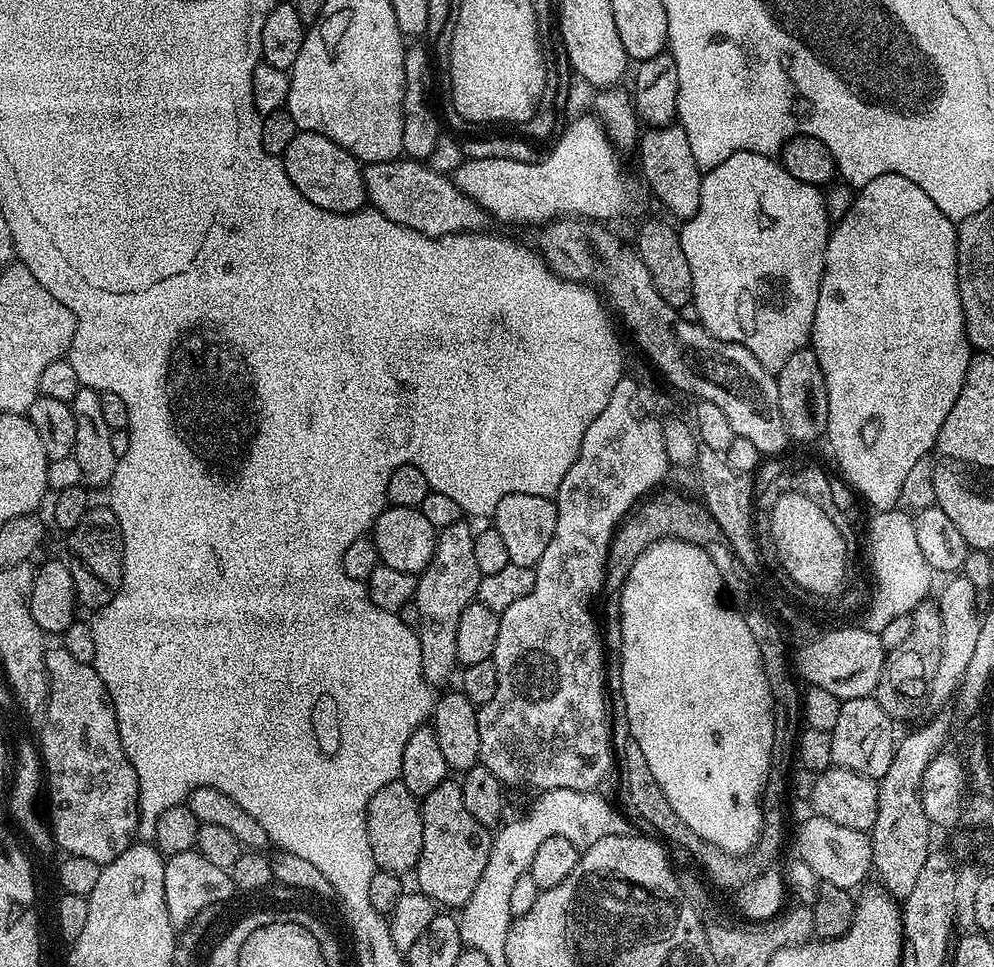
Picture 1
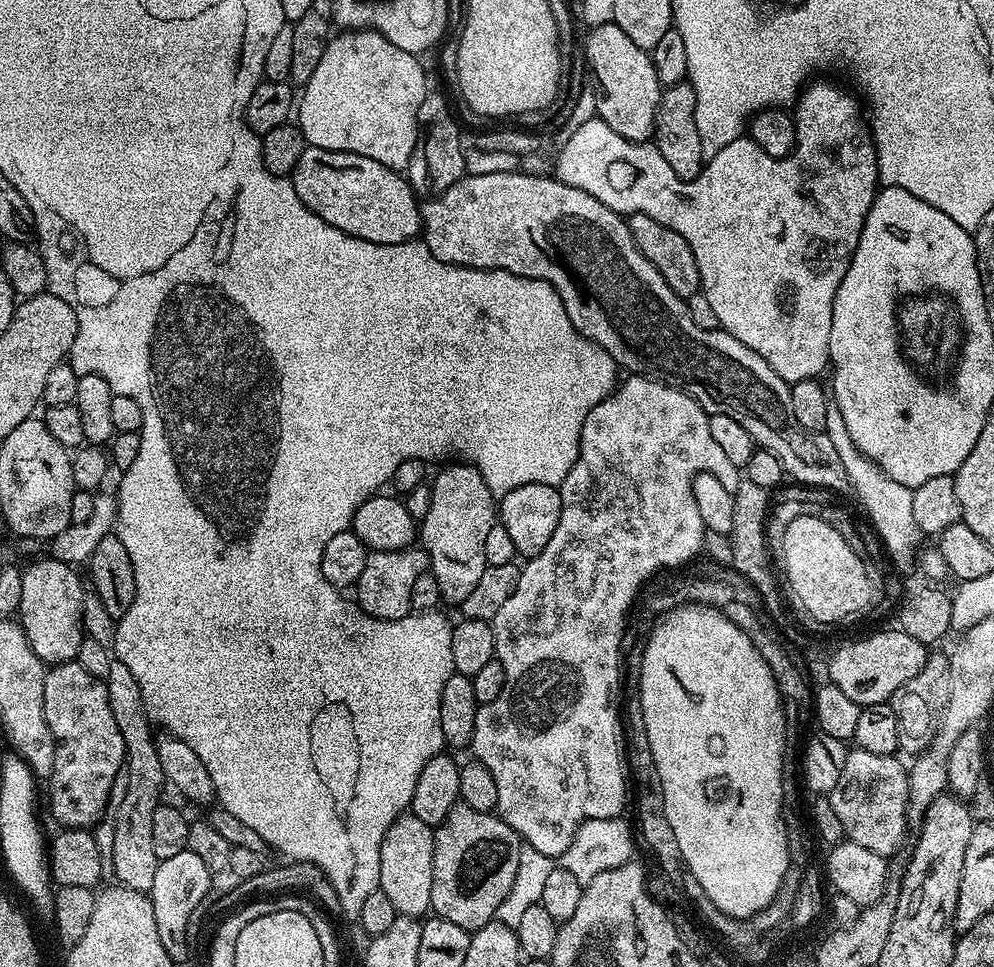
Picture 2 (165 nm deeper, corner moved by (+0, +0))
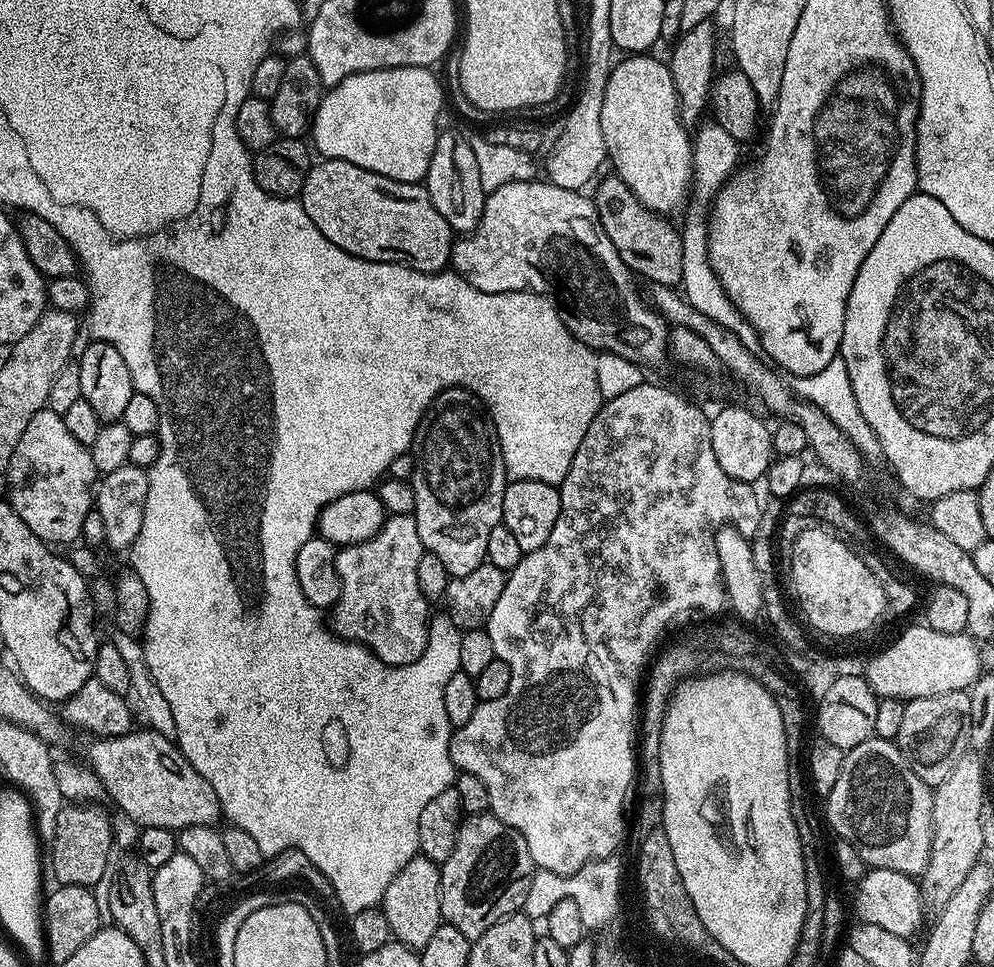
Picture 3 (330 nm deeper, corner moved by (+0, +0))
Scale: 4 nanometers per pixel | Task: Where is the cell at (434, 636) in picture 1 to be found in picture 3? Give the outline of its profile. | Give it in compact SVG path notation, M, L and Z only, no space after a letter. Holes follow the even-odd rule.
M447 388L445 392L438 393L431 406L424 411L410 451L414 458L414 474L410 481L416 503L414 515L418 538L425 552L436 555L445 564L449 577L478 570L478 566L487 561L486 542L494 526L504 519L502 498L504 487L510 483L492 415L472 392L465 388Z

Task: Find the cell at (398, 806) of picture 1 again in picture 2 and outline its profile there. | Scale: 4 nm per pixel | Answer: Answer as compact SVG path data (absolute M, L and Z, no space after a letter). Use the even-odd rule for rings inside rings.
M401 814L386 830L380 851L379 891L394 902L401 916L423 917L432 907L430 886L434 882L434 842L436 833L433 825L422 822L422 818Z

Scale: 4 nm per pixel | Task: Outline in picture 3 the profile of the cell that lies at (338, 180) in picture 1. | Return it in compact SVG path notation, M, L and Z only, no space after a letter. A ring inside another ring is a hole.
M321 159L313 163L306 174L298 199L306 214L310 214L310 222L314 222L314 226L318 226L318 230L334 242L334 246L346 250L346 254L354 254L370 262L407 264L419 272L443 271L451 261L454 243L452 227L442 214L438 214L438 210L434 210L434 202L430 202L428 189L423 183L398 182L394 178L374 174L374 170L354 166L354 162Z

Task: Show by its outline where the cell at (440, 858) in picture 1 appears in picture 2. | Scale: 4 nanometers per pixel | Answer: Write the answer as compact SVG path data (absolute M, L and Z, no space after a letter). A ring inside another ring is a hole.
M457 803L441 824L435 825L434 882L430 886L431 911L468 933L496 919L496 911L512 888L522 841L496 812L470 810Z

